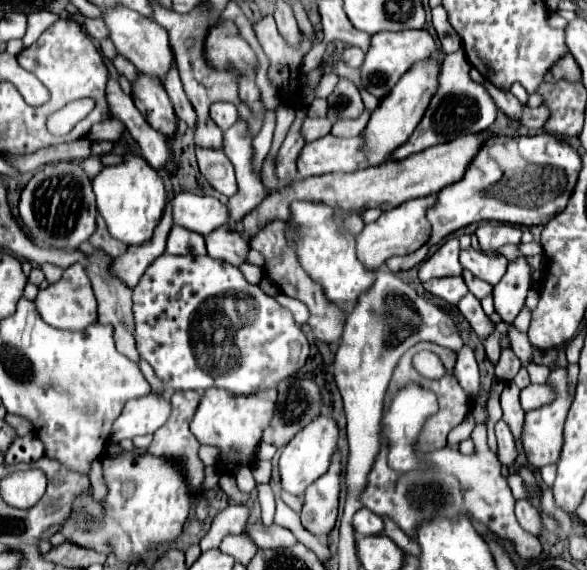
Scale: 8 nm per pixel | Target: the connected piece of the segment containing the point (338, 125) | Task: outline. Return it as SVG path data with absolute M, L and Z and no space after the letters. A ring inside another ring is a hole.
M365 109L362 115L356 119L356 120L347 120L347 119L341 119L337 121L331 128L330 133L334 136L343 136L345 132L345 136L348 137L351 136L358 136L363 132L365 129L365 126L367 125L367 122L369 121L370 114Z

